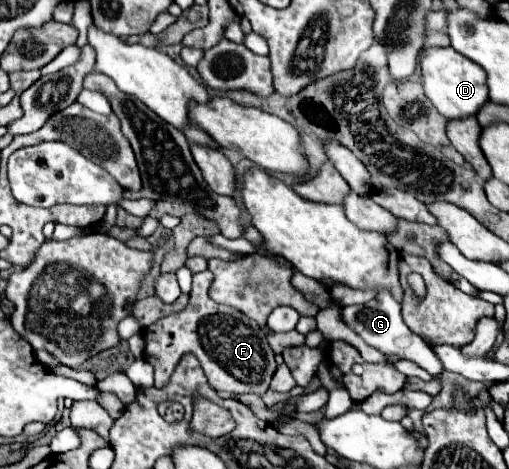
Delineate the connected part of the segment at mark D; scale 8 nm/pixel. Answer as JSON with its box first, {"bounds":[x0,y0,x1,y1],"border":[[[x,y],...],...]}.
{"bounds":[420,48,490,120],"border":[[[428,48],[420,56],[422,68],[422,86],[430,102],[438,108],[438,112],[448,120],[462,120],[468,116],[476,116],[478,110],[490,100],[486,72],[458,54],[454,48]]]}

